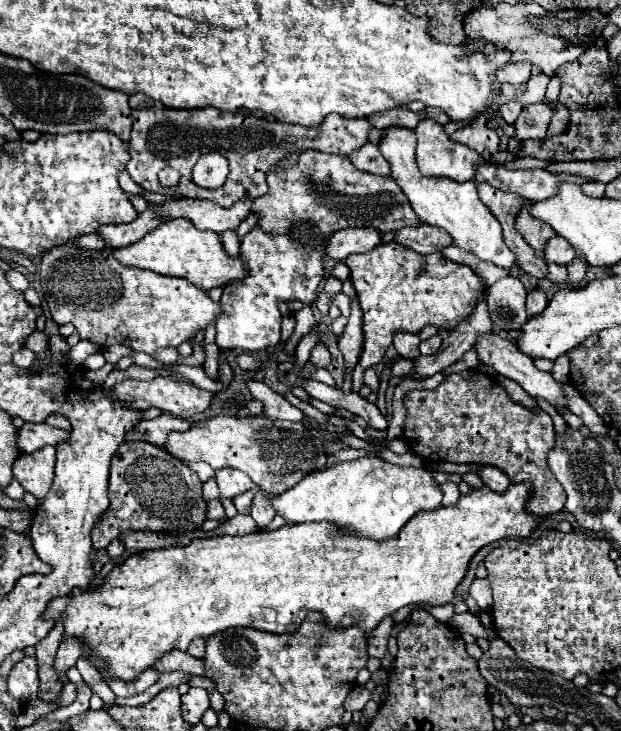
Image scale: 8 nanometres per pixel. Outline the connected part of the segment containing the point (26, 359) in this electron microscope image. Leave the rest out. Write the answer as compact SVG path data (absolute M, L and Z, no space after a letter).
M22 348L20 352L16 352L16 354L12 356L12 364L16 364L16 366L24 366L24 368L32 366L34 360L36 360L36 354L32 354L32 352L26 350L26 348Z

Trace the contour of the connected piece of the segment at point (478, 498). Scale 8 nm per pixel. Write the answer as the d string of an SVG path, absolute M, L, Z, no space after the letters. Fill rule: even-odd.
M528 482L524 484L510 484L506 492L498 494L494 490L490 490L488 486L482 486L478 490L470 490L466 496L462 494L460 500L452 506L440 506L436 510L420 510L414 518L410 518L404 528L388 538L388 540L370 540L366 536L356 534L354 530L348 530L344 526L336 526L332 522L304 522L304 524L286 524L278 530L262 530L262 532L254 532L254 534L246 534L246 536L222 536L222 538L208 538L208 540L192 540L188 546L170 546L170 548L162 548L162 550L150 550L146 552L142 558L138 558L136 554L132 554L124 564L118 564L109 575L103 580L103 583L94 590L86 590L86 592L78 592L72 596L62 596L50 602L46 616L50 620L58 620L64 614L64 636L78 636L84 638L86 642L86 656L94 662L96 656L106 660L106 674L110 676L118 676L122 680L134 680L140 672L144 672L146 668L150 668L154 662L158 662L166 652L170 650L186 650L188 644L196 638L196 636L212 636L218 634L220 630L232 628L232 626L244 626L244 628L256 628L256 630L264 630L264 632L274 632L274 634L286 634L292 630L298 630L300 622L306 618L306 612L316 610L322 612L328 618L330 626L360 626L360 630L370 632L372 628L376 628L380 624L382 618L394 614L396 610L400 610L402 606L414 604L414 602L428 602L428 604L446 604L454 598L454 590L460 584L460 580L464 578L468 564L472 560L472 556L484 548L490 542L498 542L504 538L528 538L542 522L542 516L534 516L526 510L528 500L532 496L532 486Z

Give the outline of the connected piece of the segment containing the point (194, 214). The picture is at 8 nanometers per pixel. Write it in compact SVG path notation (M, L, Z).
M172 200L160 204L160 212L166 218L186 218L200 226L200 230L236 230L238 224L250 214L252 202L236 202L236 206L222 208L210 200Z

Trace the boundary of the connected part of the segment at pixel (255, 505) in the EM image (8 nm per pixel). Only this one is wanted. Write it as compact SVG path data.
M256 490L254 492L254 500L252 500L252 512L250 512L250 516L256 520L256 524L258 526L262 526L262 528L266 528L270 522L272 522L272 518L274 518L274 508L272 508L272 502L270 502L272 498L270 498L270 494L266 494L264 490Z

